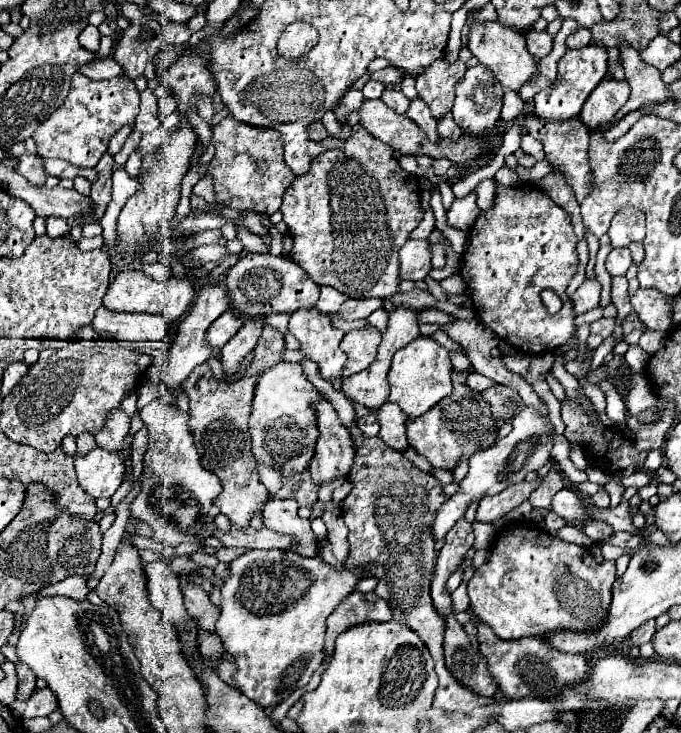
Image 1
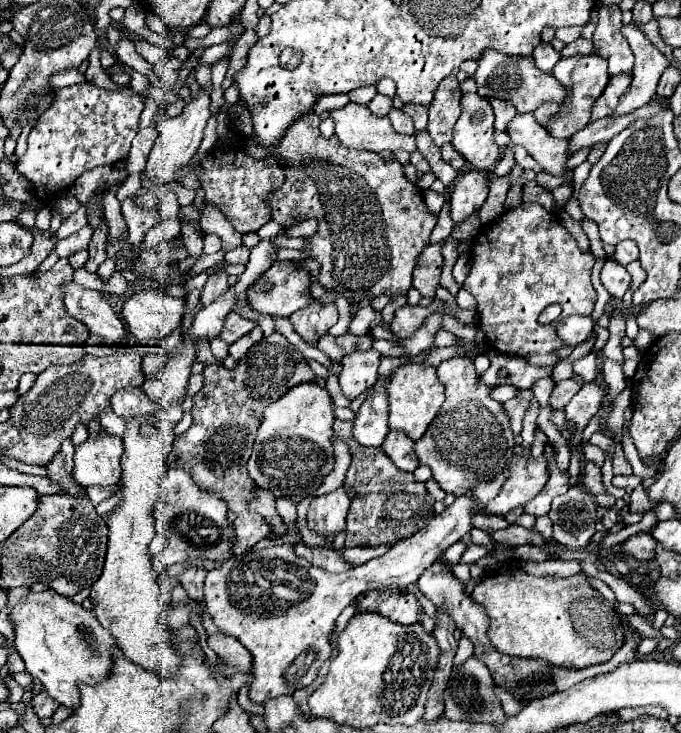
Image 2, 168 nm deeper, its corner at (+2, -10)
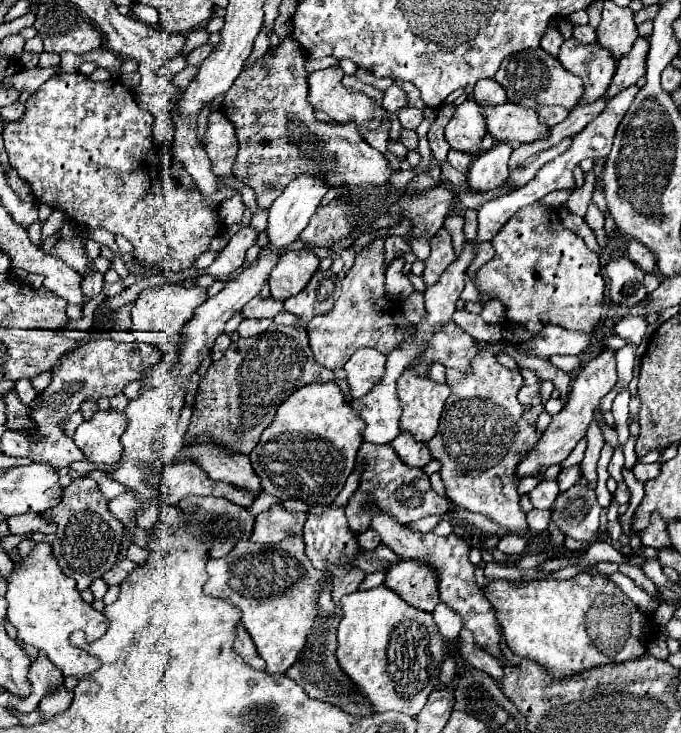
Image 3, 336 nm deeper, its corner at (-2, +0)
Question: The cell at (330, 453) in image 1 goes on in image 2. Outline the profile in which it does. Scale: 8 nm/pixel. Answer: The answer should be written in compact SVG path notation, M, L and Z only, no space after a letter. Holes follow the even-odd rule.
M340 486L334 492L312 498L306 516L308 528L316 530L324 538L336 536L340 530L344 530L348 506L350 506L350 498L346 494L346 486Z

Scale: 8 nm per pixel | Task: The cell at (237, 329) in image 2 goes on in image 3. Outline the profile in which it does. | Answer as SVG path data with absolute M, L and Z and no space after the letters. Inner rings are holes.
M252 298L244 308L242 314L244 318L274 318L276 314L284 312L284 302L274 300L274 298Z

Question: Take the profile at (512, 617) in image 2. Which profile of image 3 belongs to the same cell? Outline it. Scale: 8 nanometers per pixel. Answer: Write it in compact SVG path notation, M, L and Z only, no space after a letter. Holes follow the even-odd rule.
M580 572L568 580L552 578L552 582L526 582L526 584L496 580L496 582L488 582L484 594L490 600L490 604L498 608L496 618L502 626L510 650L520 658L528 658L544 666L546 672L554 678L574 676L588 668L596 668L604 664L628 662L646 654L646 642L642 640L650 630L648 616L640 612L634 606L634 602L602 574Z

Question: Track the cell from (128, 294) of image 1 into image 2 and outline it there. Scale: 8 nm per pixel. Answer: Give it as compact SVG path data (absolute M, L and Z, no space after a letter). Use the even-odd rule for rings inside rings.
M140 290L122 306L122 318L138 344L148 340L164 342L172 334L184 314L184 300L172 298L162 290Z

